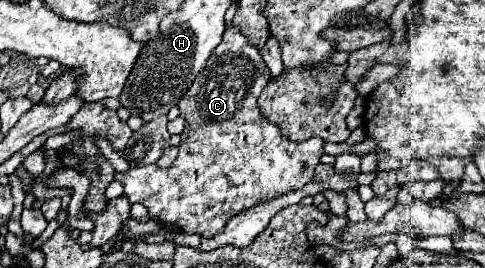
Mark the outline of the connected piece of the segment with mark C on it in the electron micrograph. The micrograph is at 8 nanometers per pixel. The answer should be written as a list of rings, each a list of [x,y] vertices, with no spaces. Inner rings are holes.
[[[228,26],[224,30],[222,42],[214,48],[204,70],[196,76],[194,84],[178,102],[180,116],[186,120],[182,142],[178,146],[178,158],[168,168],[148,164],[144,168],[130,168],[128,172],[116,174],[116,180],[124,184],[126,198],[132,204],[144,204],[150,216],[160,222],[172,224],[188,234],[212,238],[226,226],[226,222],[232,216],[260,202],[272,200],[280,194],[304,186],[312,178],[314,168],[318,166],[320,156],[324,154],[324,142],[320,138],[310,138],[300,144],[292,142],[288,138],[282,138],[276,124],[262,118],[258,108],[258,96],[262,88],[268,84],[268,80],[270,70],[262,60],[260,50],[246,42],[246,36],[240,32],[240,28]]]

